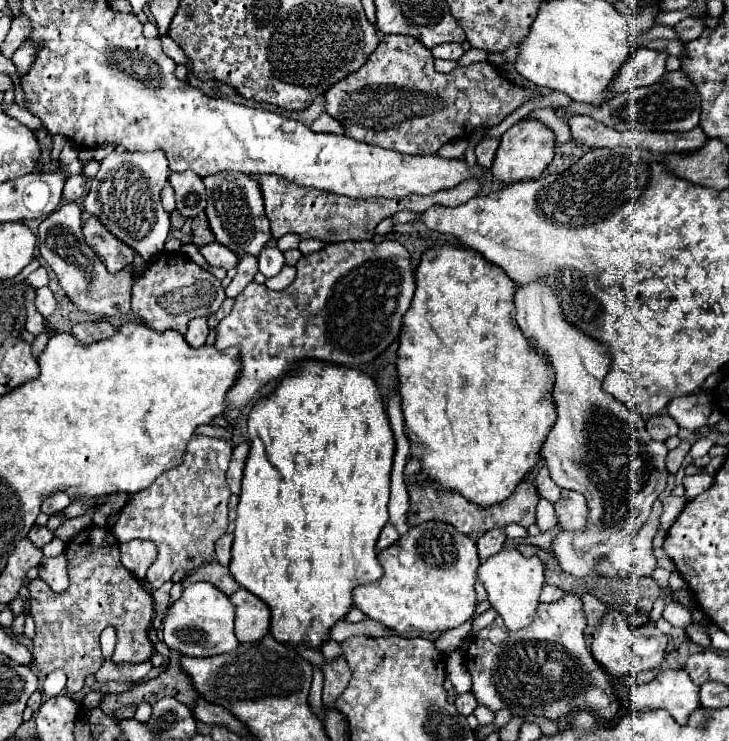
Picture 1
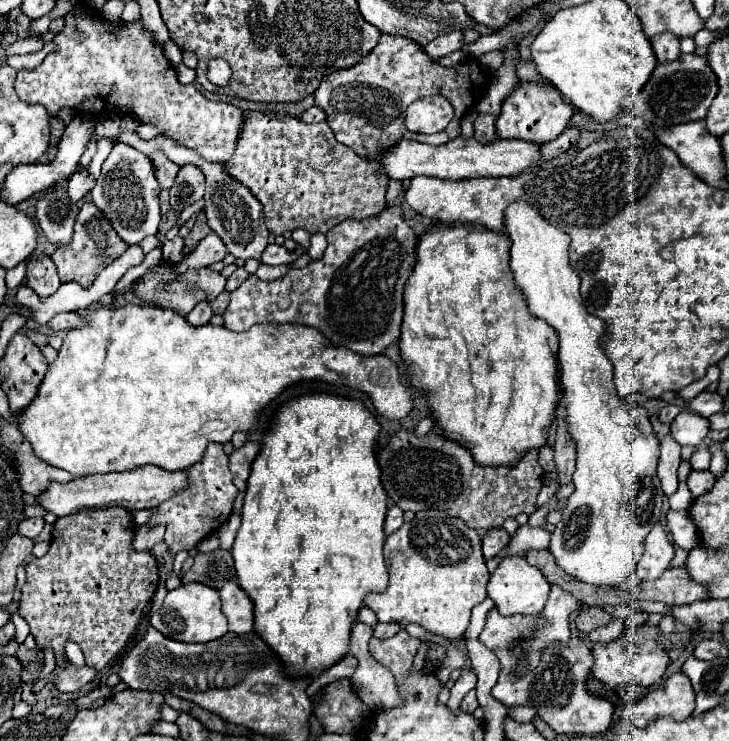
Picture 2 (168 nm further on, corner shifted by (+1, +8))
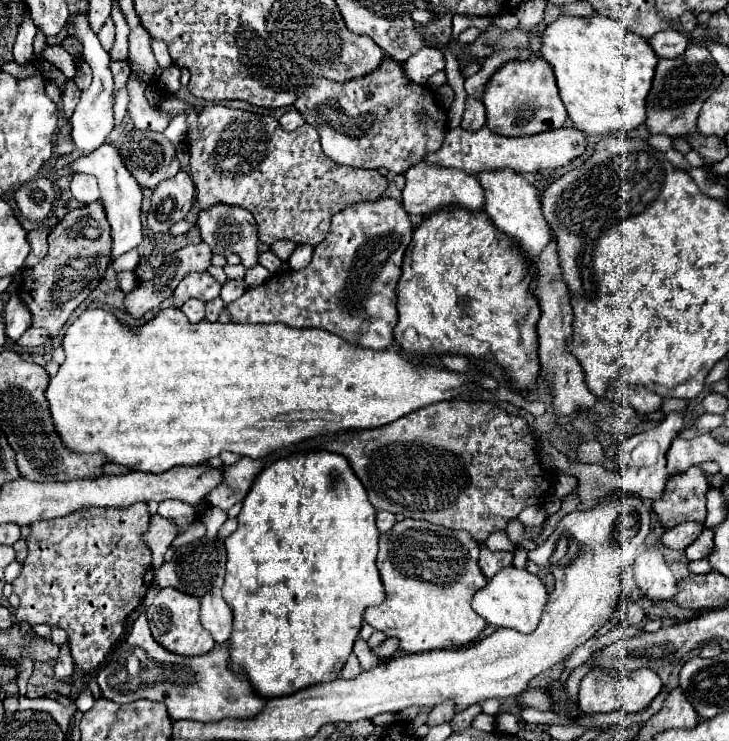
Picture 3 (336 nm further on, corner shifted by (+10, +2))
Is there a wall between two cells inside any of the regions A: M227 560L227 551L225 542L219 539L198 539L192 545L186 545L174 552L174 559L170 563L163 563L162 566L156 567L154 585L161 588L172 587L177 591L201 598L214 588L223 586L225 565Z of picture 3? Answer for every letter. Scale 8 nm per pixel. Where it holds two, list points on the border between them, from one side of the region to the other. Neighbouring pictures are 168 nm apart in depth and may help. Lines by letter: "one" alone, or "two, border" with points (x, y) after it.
A: one

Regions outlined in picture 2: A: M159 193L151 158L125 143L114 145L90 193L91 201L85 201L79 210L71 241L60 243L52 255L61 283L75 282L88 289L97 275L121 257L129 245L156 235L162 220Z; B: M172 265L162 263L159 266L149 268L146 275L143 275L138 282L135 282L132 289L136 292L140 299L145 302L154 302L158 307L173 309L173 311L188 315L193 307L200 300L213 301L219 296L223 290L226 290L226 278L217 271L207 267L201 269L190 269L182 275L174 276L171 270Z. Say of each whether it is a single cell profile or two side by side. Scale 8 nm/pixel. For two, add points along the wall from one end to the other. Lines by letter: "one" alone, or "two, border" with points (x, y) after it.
A: two, border (92, 200), (110, 222), (112, 229), (128, 245)
B: one

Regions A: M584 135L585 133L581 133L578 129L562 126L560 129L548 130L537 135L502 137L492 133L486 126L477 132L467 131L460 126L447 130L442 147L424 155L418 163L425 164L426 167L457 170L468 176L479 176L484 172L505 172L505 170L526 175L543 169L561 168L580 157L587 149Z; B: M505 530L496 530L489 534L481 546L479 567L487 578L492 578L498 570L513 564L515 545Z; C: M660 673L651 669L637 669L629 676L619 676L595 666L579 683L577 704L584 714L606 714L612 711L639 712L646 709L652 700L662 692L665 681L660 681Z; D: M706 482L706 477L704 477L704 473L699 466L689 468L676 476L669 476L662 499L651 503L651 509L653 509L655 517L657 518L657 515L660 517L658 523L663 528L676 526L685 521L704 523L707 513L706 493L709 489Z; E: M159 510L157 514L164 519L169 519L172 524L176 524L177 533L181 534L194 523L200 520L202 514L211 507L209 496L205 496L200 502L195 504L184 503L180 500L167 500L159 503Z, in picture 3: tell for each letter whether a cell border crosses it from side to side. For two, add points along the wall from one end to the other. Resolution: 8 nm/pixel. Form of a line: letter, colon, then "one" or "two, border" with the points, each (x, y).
A: one
B: two, border (482, 545), (492, 550), (509, 550), (512, 553)
C: one
D: one
E: one

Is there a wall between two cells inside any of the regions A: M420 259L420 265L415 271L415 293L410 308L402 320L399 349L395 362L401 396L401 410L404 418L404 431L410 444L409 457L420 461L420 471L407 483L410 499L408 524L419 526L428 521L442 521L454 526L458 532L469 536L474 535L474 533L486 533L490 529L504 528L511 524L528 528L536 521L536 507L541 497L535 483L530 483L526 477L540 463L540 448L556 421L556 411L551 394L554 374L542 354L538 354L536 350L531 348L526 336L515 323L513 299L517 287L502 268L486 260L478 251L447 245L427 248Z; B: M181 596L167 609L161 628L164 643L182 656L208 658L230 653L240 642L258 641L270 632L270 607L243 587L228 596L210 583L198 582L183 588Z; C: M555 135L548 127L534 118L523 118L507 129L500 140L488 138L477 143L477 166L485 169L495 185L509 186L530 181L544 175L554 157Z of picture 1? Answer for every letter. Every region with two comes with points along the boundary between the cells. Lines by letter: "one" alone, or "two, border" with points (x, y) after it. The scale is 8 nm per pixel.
A: two, border (418, 474), (422, 474), (438, 490), (457, 492), (481, 506), (497, 504), (525, 477)
B: two, border (229, 596), (234, 606), (234, 633), (239, 642)
C: two, border (500, 140), (494, 156), (488, 171)

